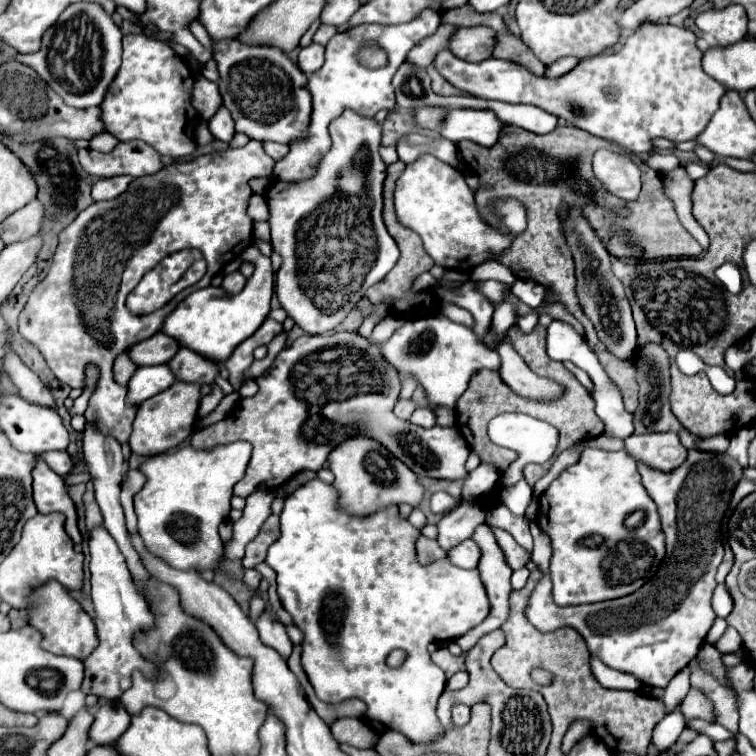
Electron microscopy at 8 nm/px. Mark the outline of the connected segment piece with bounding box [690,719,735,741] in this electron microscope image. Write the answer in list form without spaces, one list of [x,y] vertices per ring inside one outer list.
[[[694,719],[690,722],[694,730],[709,736],[713,741],[725,741],[735,736],[719,724],[707,723],[701,719]]]

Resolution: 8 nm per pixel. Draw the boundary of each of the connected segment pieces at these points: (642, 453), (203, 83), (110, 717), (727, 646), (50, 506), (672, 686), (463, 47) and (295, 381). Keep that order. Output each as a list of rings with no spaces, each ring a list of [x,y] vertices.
[[[672,431],[630,435],[624,443],[626,443],[626,453],[630,457],[660,473],[674,471],[688,457],[688,451],[680,445],[678,435]]]
[[[198,75],[192,89],[192,107],[202,115],[202,119],[208,121],[220,105],[222,105],[222,99],[218,93],[218,85]]]
[[[120,703],[116,705],[102,705],[94,709],[94,723],[88,729],[88,741],[92,745],[110,745],[116,741],[116,737],[120,737],[128,723],[130,723],[130,715],[124,711],[124,707],[120,707]]]
[[[728,627],[726,631],[724,631],[724,635],[716,641],[716,649],[720,649],[720,651],[736,651],[736,649],[740,649],[742,647],[742,637],[740,637],[740,633],[736,631],[736,629],[732,629],[732,627]]]
[[[38,459],[34,471],[34,503],[38,513],[62,513],[66,517],[66,533],[78,545],[82,535],[76,525],[76,509],[66,493],[66,485],[60,475],[56,475],[42,459]]]
[[[682,669],[682,671],[668,683],[668,687],[664,689],[664,695],[660,697],[660,701],[662,701],[664,707],[666,707],[666,713],[672,713],[672,711],[682,703],[682,699],[684,699],[686,693],[688,693],[688,689],[690,689],[688,669]]]
[[[468,27],[468,29],[460,29],[452,33],[448,41],[448,49],[460,59],[476,63],[476,61],[484,61],[492,57],[494,41],[496,39],[492,31],[488,31],[486,27]]]
[[[344,333],[344,341],[336,335],[302,335],[290,347],[278,353],[272,367],[264,375],[260,375],[256,383],[260,387],[258,393],[254,397],[240,399],[238,411],[230,413],[220,423],[214,423],[192,435],[192,447],[196,449],[208,449],[238,439],[252,443],[252,459],[248,463],[246,475],[234,487],[234,495],[238,497],[246,499],[254,491],[274,491],[300,471],[318,471],[328,457],[328,451],[332,451],[332,447],[336,447],[336,443],[340,443],[344,437],[360,431],[360,425],[362,433],[368,433],[384,443],[392,451],[392,455],[396,455],[420,477],[446,481],[468,477],[466,459],[470,449],[456,427],[434,425],[432,429],[422,429],[392,415],[392,407],[400,393],[400,379],[396,371],[392,371],[392,367],[388,367],[388,363],[380,359],[380,349],[370,345],[368,339],[356,333]]]

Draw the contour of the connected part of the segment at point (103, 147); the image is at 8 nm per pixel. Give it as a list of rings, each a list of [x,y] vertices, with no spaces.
[[[108,131],[94,135],[90,141],[90,149],[98,149],[98,151],[112,151],[116,145],[118,145],[118,139]]]

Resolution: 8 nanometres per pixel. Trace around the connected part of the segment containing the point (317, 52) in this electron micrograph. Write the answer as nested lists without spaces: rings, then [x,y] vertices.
[[[312,43],[312,45],[308,45],[308,47],[304,47],[300,51],[300,55],[298,55],[298,67],[300,67],[302,73],[310,75],[310,73],[318,71],[322,65],[324,65],[324,47],[322,45]]]

